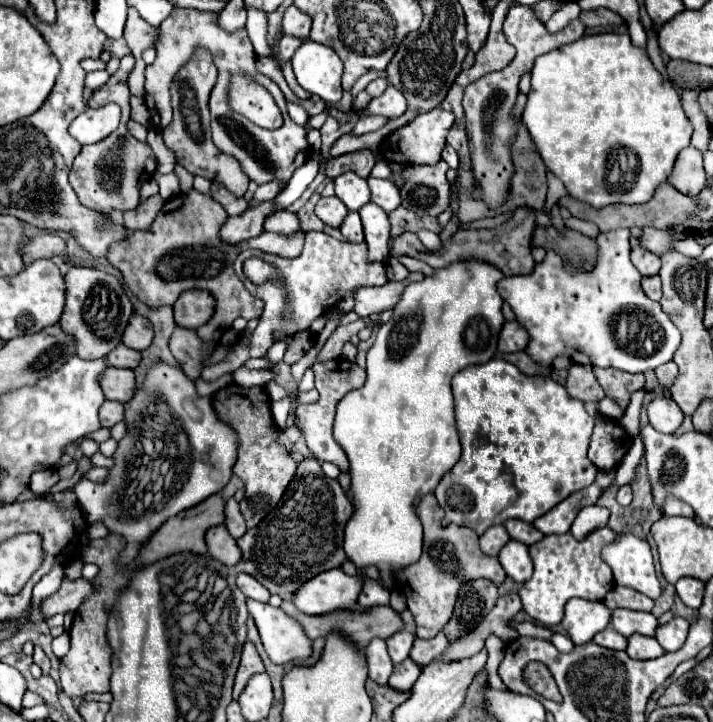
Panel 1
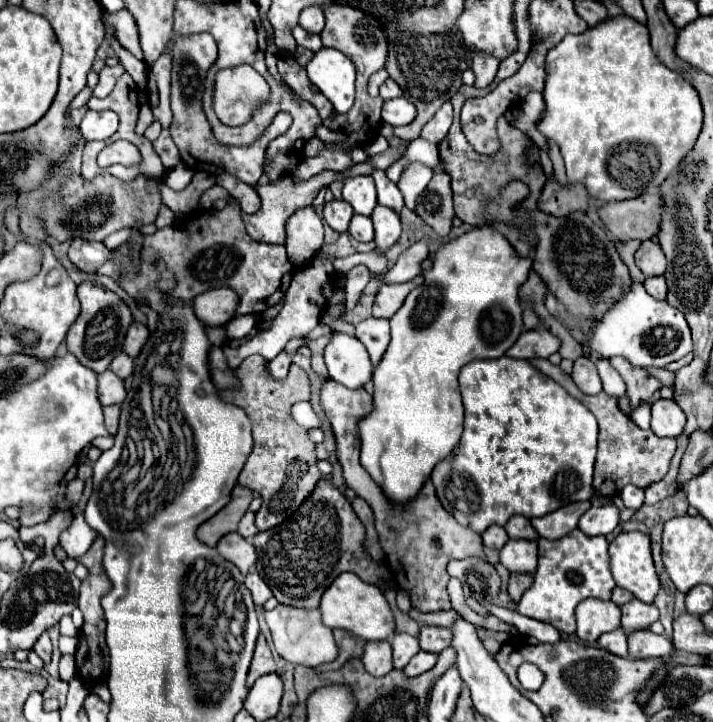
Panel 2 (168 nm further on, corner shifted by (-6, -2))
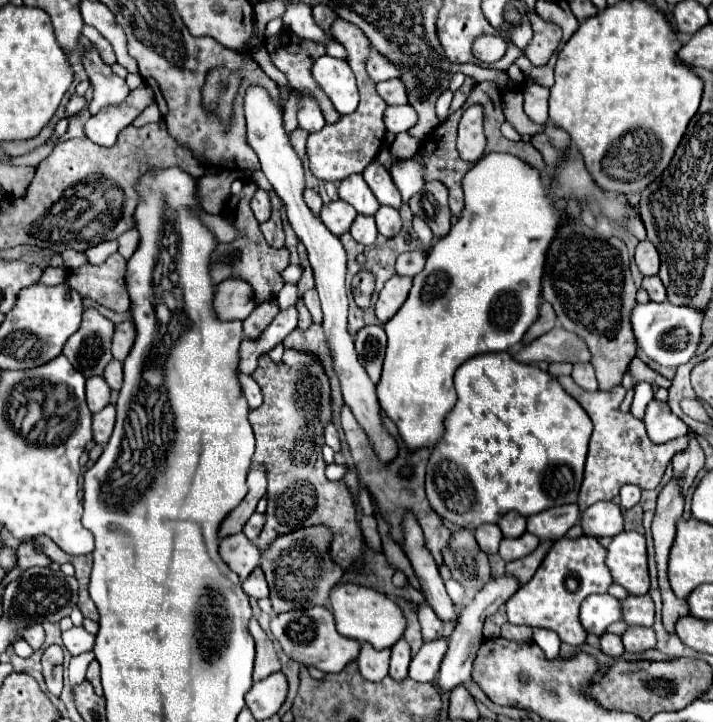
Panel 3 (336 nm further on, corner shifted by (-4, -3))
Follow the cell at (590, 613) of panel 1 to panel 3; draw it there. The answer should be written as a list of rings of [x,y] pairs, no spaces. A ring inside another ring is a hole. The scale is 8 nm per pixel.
[[[590,595],[580,607],[580,621],[586,633],[590,635],[604,635],[608,625],[622,619],[620,601],[612,595]]]

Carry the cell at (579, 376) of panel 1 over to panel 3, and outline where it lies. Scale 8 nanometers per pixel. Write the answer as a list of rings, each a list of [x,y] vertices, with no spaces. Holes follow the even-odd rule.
[[[576,363],[574,371],[572,371],[572,379],[576,381],[576,385],[580,385],[586,391],[598,389],[598,381],[596,381],[596,375],[594,375],[594,369],[590,363]]]

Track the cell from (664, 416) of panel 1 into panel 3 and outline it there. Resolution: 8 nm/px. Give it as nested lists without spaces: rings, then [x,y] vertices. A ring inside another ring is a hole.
[[[652,399],[648,403],[644,425],[646,425],[648,437],[654,443],[666,443],[674,437],[682,437],[688,433],[686,423],[670,411],[668,403],[662,403],[658,399]]]

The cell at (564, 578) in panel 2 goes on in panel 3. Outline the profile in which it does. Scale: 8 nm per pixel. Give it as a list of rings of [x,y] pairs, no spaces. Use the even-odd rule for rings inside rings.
[[[562,537],[552,543],[536,575],[506,601],[508,621],[514,625],[552,629],[562,641],[582,645],[586,641],[586,631],[580,625],[580,603],[592,593],[608,593],[612,583],[614,581],[606,565],[606,549],[596,537]]]

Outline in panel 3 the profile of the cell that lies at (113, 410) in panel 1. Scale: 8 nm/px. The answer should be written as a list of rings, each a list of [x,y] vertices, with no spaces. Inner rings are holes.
[[[108,405],[102,411],[94,415],[94,441],[96,443],[106,443],[112,435],[114,429],[114,419],[116,419],[116,407]]]

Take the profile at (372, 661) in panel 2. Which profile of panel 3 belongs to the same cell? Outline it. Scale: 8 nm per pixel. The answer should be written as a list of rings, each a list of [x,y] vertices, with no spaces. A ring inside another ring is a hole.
[[[362,643],[360,655],[358,655],[358,667],[364,679],[368,681],[382,681],[388,675],[388,663],[390,663],[390,649],[374,649],[370,643]]]

